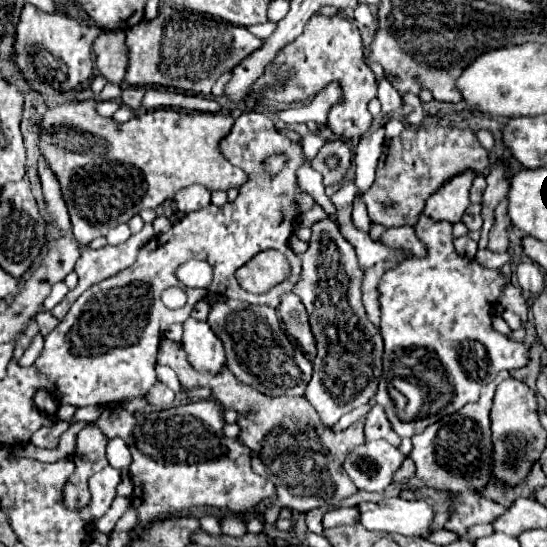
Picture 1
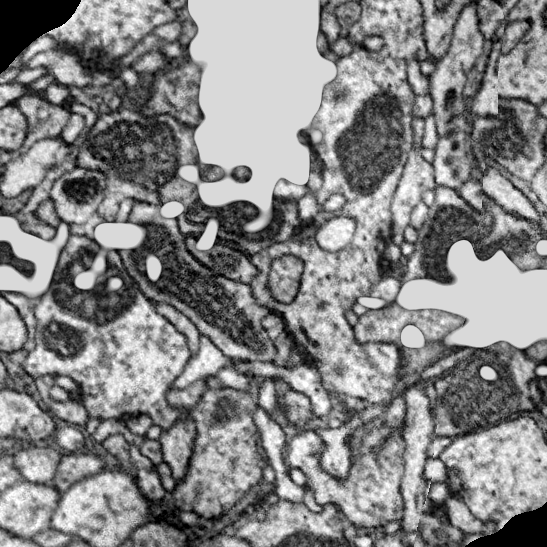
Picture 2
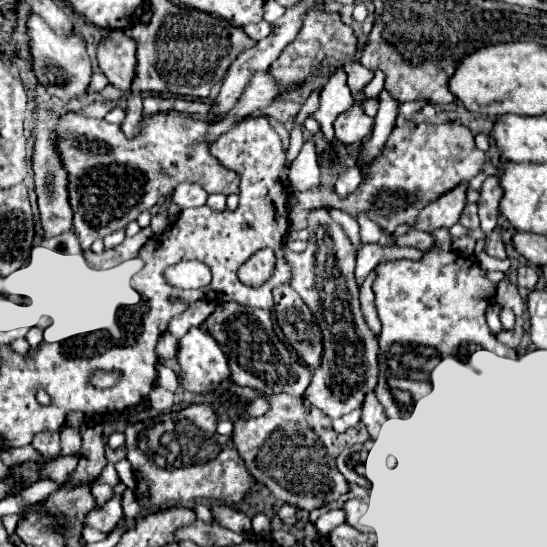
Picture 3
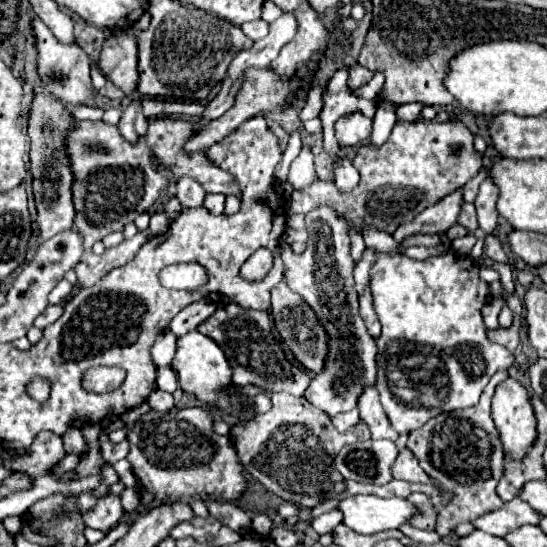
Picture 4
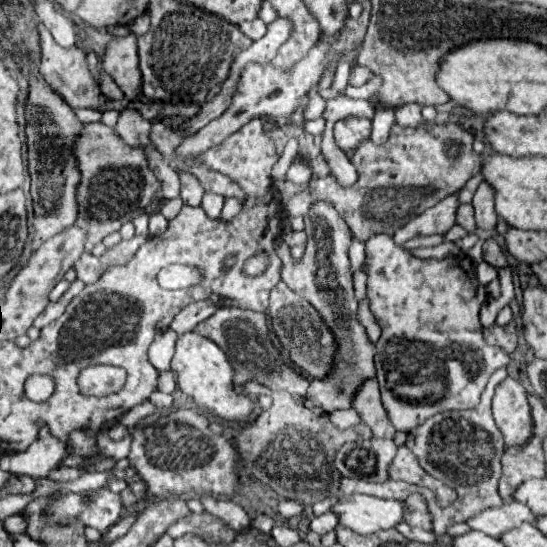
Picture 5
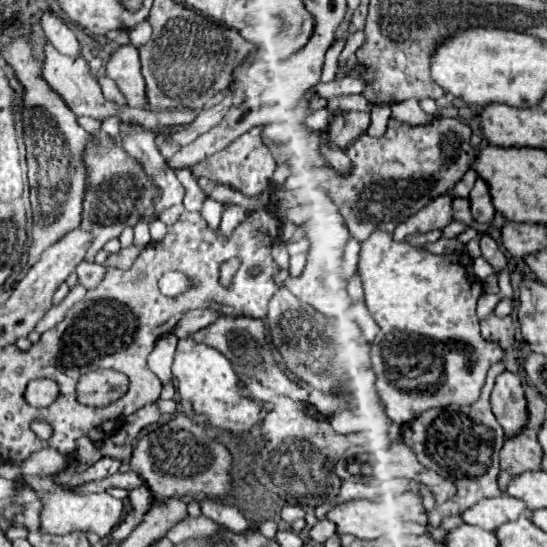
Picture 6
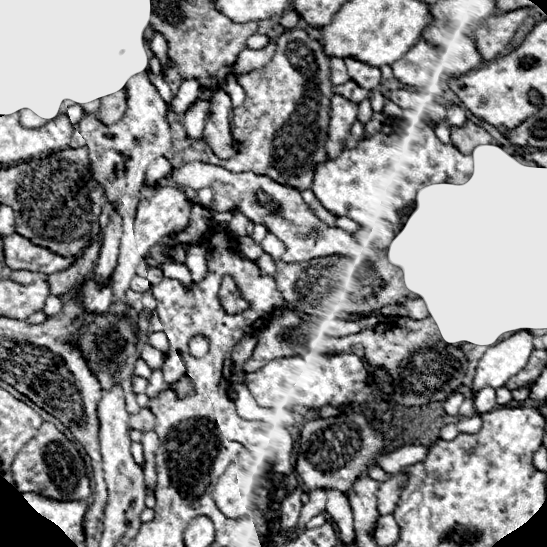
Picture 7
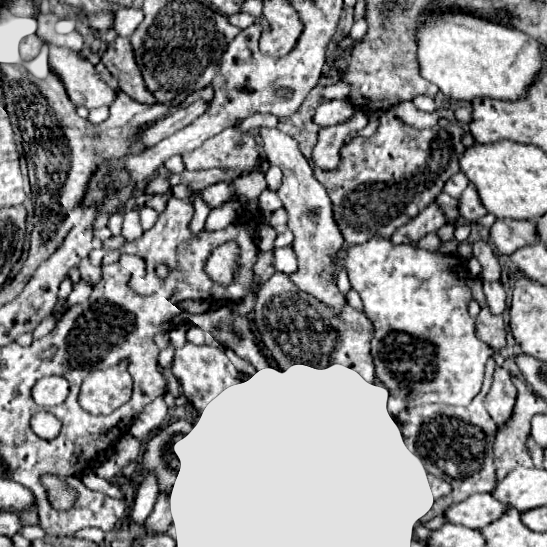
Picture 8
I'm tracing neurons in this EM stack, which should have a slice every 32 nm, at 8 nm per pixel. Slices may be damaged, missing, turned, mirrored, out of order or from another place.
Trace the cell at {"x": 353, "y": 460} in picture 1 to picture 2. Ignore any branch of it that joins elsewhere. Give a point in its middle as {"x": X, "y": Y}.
{"x": 75, "y": 195}

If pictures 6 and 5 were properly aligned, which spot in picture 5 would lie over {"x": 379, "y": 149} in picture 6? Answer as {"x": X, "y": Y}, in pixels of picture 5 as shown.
{"x": 380, "y": 155}

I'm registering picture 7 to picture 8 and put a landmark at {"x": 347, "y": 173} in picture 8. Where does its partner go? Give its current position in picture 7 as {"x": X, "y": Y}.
{"x": 254, "y": 145}

